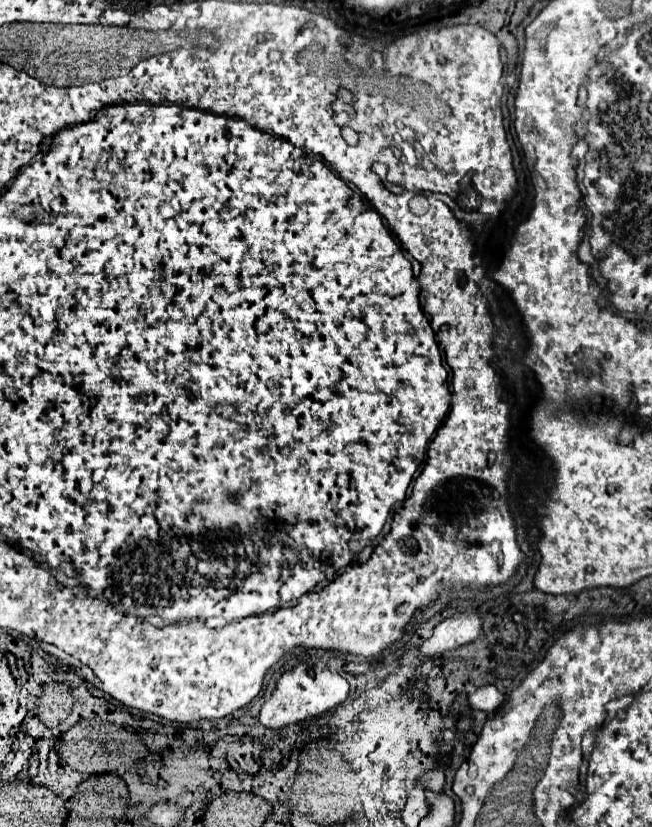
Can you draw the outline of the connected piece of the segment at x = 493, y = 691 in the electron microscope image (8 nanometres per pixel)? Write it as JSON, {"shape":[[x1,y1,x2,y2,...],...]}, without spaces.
{"shape":[[483,685,475,693,469,693,469,703,471,703,471,709,491,713,505,703,505,695,495,685]]}

